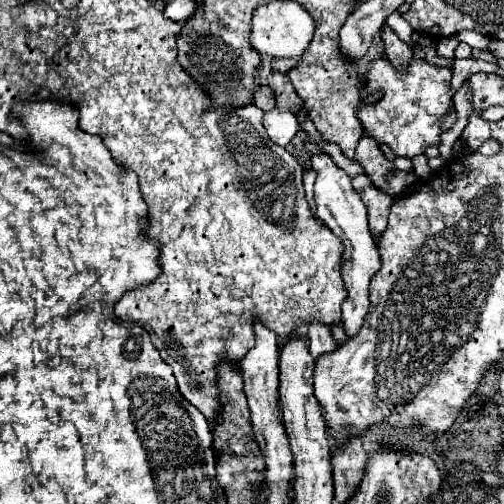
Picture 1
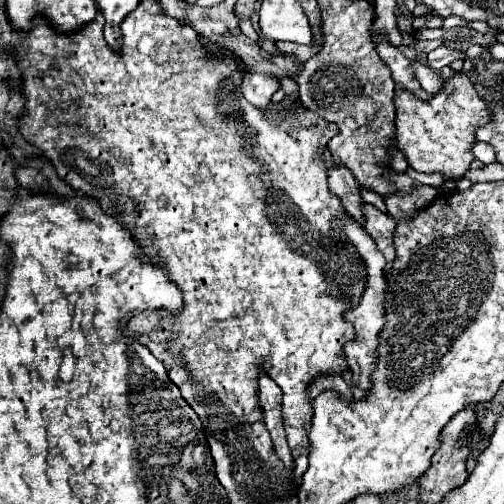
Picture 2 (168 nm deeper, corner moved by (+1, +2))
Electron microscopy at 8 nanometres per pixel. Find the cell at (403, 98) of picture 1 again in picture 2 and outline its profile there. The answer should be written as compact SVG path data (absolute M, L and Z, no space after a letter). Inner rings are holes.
M454 73L442 81L442 89L430 95L430 99L420 99L406 87L400 87L394 93L396 135L392 141L394 147L406 155L408 165L416 171L438 171L444 175L444 179L458 179L474 161L470 153L470 147L476 141L474 129L490 121L490 115L484 99L480 99L466 73Z

